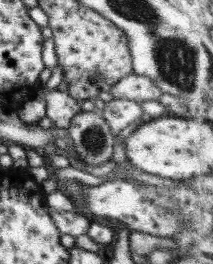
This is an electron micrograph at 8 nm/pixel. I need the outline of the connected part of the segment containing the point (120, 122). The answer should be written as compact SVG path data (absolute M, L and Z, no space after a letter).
M113 98L105 103L100 113L109 123L115 137L118 137L118 133L122 129L126 129L128 125L132 125L134 121L138 121L140 118L147 119L141 104L127 99Z

